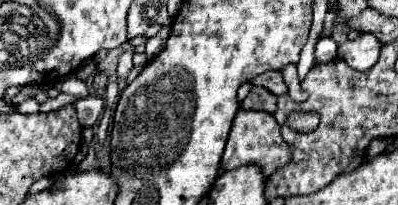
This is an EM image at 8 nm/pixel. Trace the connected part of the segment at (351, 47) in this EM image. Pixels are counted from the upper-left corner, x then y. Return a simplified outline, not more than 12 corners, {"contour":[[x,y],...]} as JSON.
{"contour":[[373,34],[339,44],[339,58],[367,72],[379,60],[381,42]]}

